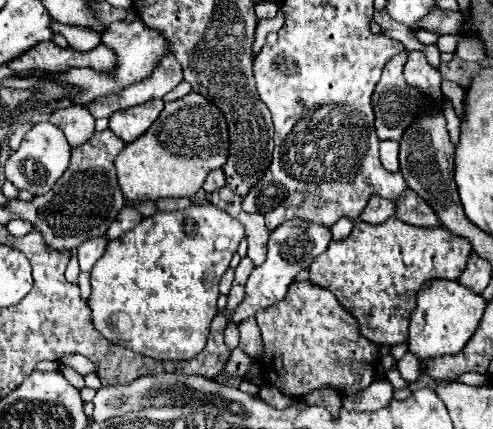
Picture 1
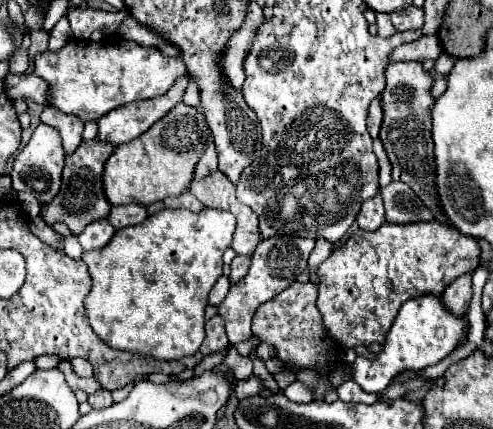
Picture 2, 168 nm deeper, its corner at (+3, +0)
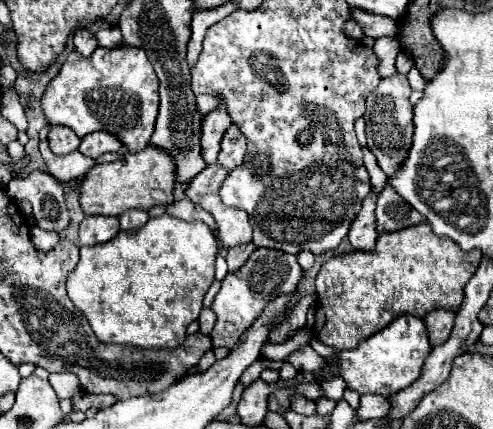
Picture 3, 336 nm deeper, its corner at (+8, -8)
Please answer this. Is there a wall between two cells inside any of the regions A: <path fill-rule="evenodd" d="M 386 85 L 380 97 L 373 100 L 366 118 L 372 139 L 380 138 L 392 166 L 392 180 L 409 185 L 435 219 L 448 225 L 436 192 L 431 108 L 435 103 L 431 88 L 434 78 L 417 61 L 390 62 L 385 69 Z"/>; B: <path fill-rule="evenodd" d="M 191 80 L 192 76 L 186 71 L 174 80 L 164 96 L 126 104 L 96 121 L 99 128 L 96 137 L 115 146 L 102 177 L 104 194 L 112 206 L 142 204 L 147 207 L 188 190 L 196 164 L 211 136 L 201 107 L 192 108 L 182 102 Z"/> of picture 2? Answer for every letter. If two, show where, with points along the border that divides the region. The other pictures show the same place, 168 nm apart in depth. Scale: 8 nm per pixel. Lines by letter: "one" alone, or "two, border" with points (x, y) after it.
A: two, border (380, 97), (383, 116), (378, 137)
B: two, border (181, 102), (157, 119), (138, 136), (115, 147)

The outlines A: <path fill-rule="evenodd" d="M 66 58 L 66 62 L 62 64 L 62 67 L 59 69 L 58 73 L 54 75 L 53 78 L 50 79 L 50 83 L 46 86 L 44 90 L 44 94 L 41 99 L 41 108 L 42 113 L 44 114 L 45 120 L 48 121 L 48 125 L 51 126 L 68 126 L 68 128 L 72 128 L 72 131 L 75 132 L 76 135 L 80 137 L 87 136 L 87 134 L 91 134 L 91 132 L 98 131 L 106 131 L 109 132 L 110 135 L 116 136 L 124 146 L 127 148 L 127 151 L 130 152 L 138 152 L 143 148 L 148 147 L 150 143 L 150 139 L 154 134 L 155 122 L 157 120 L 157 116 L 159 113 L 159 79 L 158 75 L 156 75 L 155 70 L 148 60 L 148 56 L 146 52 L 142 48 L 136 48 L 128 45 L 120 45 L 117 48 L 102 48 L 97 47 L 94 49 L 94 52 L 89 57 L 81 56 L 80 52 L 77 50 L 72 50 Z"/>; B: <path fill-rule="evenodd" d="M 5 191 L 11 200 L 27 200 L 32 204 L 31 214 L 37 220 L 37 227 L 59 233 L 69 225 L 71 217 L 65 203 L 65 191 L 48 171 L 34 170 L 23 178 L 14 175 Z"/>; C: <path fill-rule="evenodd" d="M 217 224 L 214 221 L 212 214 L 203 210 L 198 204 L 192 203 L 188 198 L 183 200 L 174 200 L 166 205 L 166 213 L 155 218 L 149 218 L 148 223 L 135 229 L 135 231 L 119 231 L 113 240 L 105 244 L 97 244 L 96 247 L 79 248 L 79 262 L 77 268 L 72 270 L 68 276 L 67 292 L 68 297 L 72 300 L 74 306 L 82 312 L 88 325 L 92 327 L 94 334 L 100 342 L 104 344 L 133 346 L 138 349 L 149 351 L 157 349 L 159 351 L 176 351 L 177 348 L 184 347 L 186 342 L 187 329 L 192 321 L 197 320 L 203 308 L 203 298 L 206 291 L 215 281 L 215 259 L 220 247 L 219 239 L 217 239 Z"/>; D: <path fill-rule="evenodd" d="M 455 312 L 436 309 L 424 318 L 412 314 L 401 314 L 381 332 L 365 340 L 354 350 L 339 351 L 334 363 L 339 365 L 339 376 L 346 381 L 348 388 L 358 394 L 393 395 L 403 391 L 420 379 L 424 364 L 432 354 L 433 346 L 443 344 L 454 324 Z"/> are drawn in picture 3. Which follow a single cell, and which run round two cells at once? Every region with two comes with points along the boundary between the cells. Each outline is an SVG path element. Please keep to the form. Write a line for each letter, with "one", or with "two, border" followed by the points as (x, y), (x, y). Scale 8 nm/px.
A: one
B: one
C: two, border (166, 213), (187, 221), (200, 219), (215, 231)
D: two, border (423, 318), (428, 338), (433, 345)

